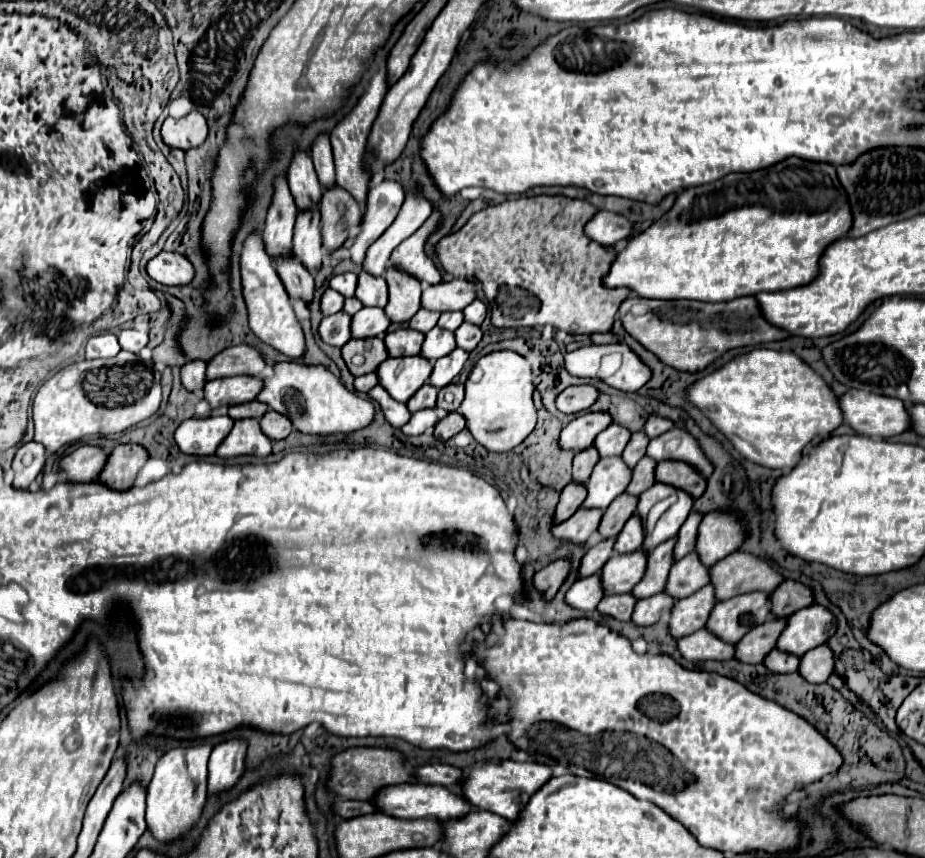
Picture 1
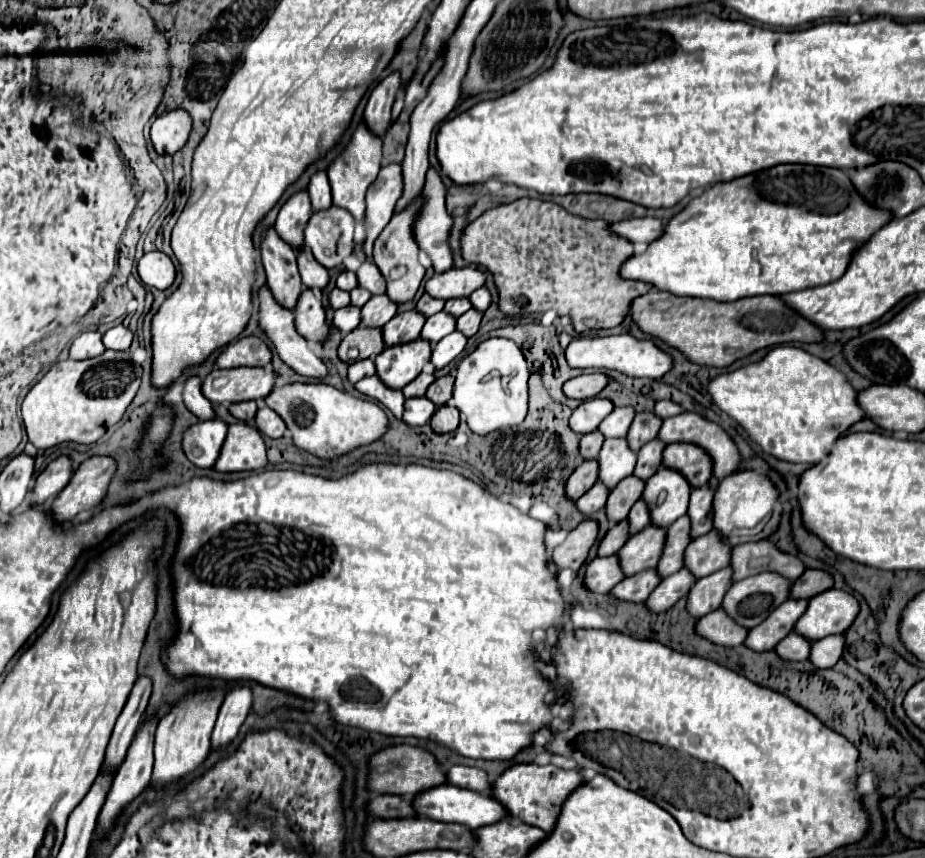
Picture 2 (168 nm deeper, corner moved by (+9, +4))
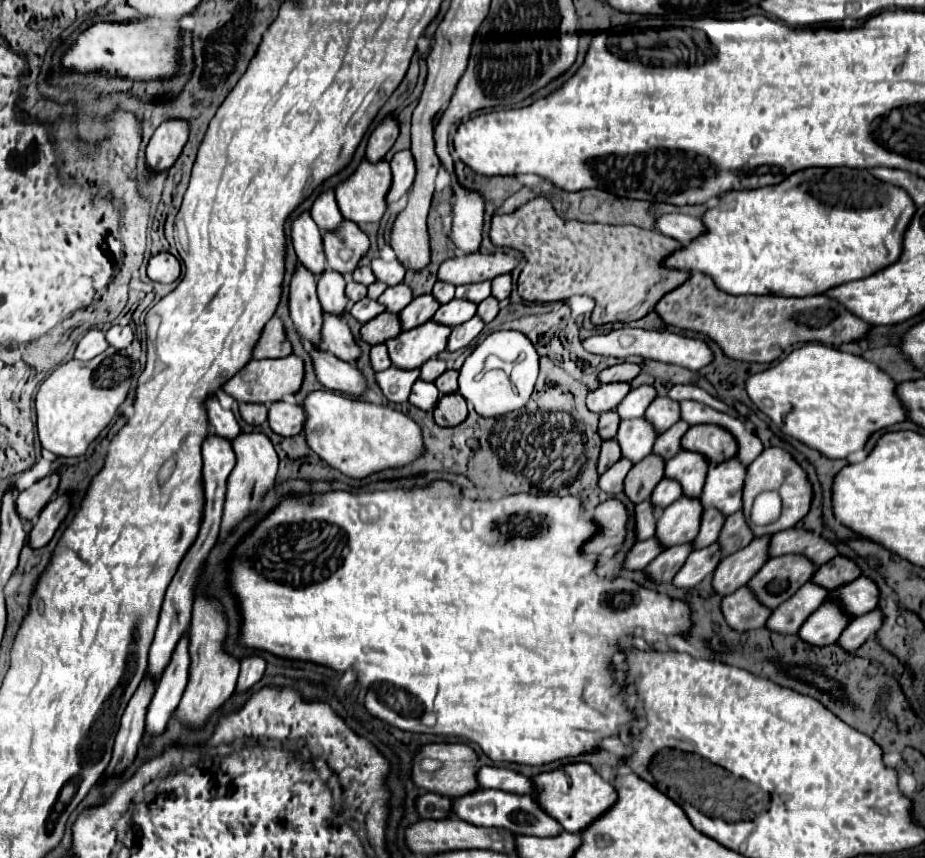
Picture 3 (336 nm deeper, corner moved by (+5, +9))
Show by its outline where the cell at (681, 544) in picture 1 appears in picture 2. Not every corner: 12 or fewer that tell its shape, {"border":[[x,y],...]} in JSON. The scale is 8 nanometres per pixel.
{"border":[[708,484],[692,490],[688,516],[692,538],[714,526],[714,488]]}

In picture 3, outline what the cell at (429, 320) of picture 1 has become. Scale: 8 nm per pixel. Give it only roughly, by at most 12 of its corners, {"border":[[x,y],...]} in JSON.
{"border":[[436,281],[432,295],[438,303],[454,299],[454,285]]}

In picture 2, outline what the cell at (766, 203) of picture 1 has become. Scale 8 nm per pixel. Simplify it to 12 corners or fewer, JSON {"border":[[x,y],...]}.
{"border":[[844,170],[708,188],[622,276],[734,302],[842,278],[890,220]]}

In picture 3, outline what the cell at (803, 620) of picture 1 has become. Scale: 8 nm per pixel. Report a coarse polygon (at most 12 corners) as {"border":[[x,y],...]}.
{"border":[[858,577],[830,591],[850,619],[876,607],[878,587]]}

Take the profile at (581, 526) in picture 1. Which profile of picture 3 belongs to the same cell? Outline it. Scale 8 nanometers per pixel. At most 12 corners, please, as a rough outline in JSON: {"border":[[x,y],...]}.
{"border":[[614,463],[600,475],[600,489],[608,495],[622,491],[622,483],[632,463]]}

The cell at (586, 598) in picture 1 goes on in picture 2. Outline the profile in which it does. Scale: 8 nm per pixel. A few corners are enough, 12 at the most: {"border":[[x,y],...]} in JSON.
{"border":[[618,554],[588,564],[584,586],[610,592],[626,574]]}

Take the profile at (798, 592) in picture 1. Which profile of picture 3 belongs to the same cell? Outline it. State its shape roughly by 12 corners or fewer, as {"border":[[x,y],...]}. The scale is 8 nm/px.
{"border":[[846,557],[816,569],[812,583],[832,591],[860,577]]}

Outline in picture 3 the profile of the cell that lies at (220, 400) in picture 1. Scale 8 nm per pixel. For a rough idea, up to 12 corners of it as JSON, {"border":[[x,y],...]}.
{"border":[[296,355],[244,365],[222,391],[236,401],[276,403],[300,389]]}

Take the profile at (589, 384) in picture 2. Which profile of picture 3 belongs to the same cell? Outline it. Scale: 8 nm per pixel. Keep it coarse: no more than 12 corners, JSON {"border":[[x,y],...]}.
{"border":[[618,363],[598,375],[600,383],[632,381],[638,365]]}

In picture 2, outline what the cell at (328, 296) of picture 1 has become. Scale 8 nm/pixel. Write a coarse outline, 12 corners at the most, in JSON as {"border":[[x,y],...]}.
{"border":[[334,288],[330,294],[332,308],[350,304],[350,292]]}

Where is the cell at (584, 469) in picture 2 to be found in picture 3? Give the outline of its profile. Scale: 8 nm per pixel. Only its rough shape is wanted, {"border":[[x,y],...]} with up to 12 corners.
{"border":[[616,439],[604,441],[598,457],[598,475],[620,459]]}

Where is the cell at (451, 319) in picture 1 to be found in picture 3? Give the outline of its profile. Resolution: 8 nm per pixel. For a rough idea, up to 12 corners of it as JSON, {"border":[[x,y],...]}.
{"border":[[490,281],[456,287],[456,299],[480,303],[490,297]]}

